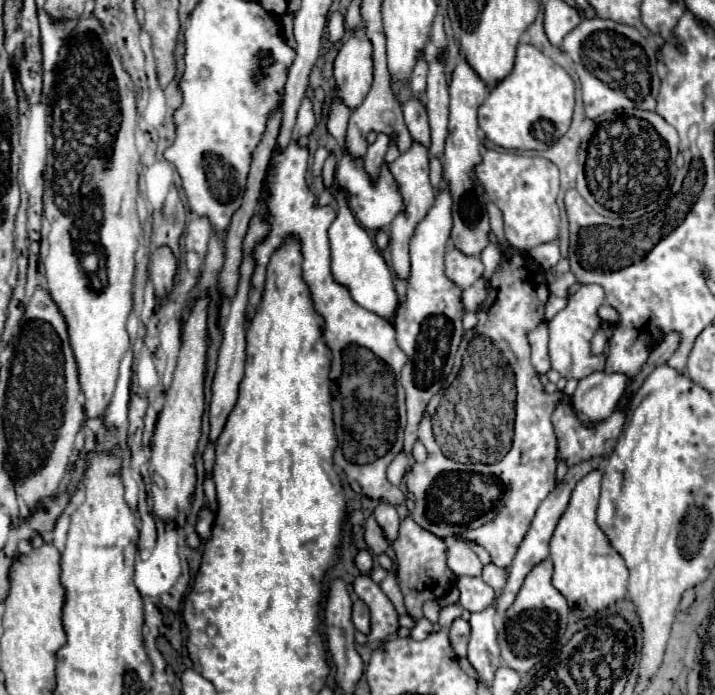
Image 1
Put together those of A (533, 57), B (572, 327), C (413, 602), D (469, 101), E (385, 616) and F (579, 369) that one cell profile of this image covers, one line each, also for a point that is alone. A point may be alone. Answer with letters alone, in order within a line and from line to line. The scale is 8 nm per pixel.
A
B F
C
D
E

